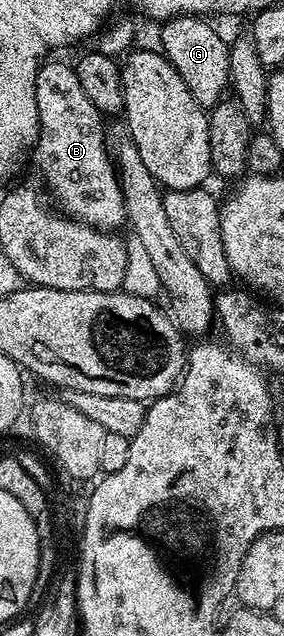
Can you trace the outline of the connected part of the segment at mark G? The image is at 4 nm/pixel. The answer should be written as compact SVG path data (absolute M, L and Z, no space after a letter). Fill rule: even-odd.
M170 16L160 25L161 45L159 45L160 51L175 66L179 78L187 82L187 90L191 90L191 98L195 98L195 102L199 102L206 110L220 103L230 87L229 44L208 24L209 22L204 16Z

